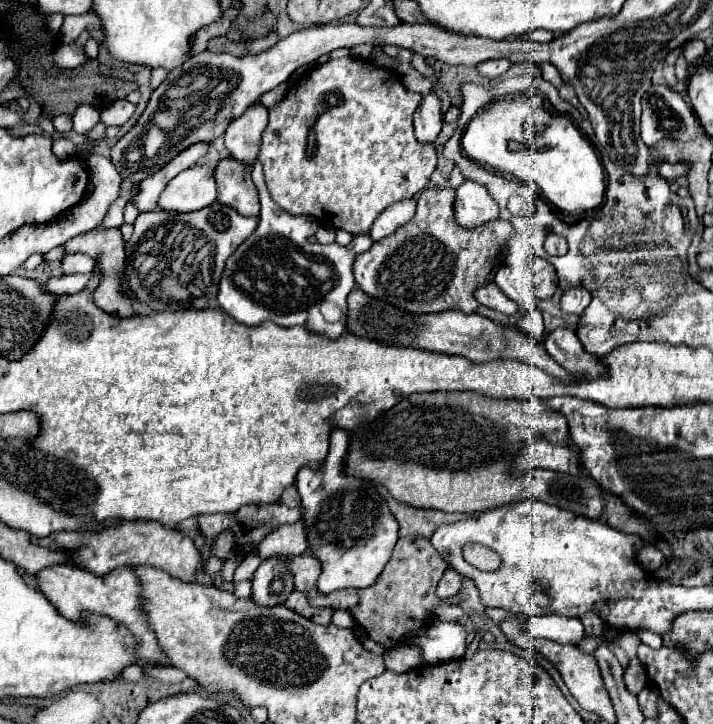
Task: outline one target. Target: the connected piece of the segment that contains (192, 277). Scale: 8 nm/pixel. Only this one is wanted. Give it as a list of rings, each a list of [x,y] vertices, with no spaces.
[[[220,202],[190,214],[168,210],[140,214],[134,220],[132,238],[124,246],[126,280],[134,298],[152,312],[180,312],[188,308],[206,310],[216,306],[218,284],[226,260],[256,230],[256,226],[256,218],[244,218]]]

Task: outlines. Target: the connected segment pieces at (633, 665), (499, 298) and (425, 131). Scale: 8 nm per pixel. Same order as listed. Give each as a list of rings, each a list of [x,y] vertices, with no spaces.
[[[630,660],[630,664],[626,666],[626,670],[624,670],[624,682],[626,682],[626,688],[632,694],[638,694],[648,684],[646,672],[644,672],[644,668],[636,660]]]
[[[496,284],[482,286],[480,290],[476,290],[474,296],[476,296],[478,304],[482,304],[482,306],[486,306],[486,308],[492,308],[492,310],[498,310],[498,312],[502,312],[502,314],[514,314],[516,308],[518,308],[510,298],[506,298],[506,296],[496,288]]]
[[[434,92],[422,94],[420,108],[414,112],[414,130],[420,142],[434,142],[442,128],[442,110],[440,100]]]

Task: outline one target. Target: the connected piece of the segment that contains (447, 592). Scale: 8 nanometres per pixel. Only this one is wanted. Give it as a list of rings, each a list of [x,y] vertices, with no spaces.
[[[448,568],[442,576],[442,580],[438,582],[440,598],[450,598],[450,596],[458,594],[460,588],[462,588],[462,576],[454,568]]]

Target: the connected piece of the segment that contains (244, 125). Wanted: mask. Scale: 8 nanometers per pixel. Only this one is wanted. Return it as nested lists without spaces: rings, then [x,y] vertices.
[[[252,104],[238,120],[226,128],[224,144],[236,160],[254,164],[258,158],[260,134],[268,124],[268,110],[262,104]]]

